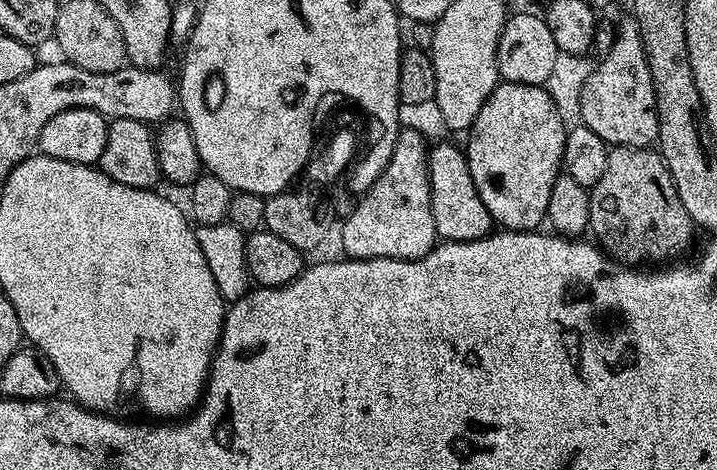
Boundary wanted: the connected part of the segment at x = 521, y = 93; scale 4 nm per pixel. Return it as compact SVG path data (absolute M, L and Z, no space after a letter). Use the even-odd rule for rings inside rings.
M501 82L490 94L490 98L486 98L482 110L478 110L478 118L474 118L466 133L466 155L470 178L474 178L474 186L478 186L478 198L482 198L486 210L490 210L493 221L501 229L531 232L545 223L550 206L550 190L554 190L554 182L562 174L565 135L566 125L562 122L547 87Z

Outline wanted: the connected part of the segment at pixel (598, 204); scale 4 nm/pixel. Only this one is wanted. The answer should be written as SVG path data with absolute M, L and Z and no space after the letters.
M609 147L606 174L590 189L588 201L588 226L591 235L596 235L595 243L625 266L672 262L683 257L680 255L692 244L694 225L690 214L682 206L678 190L674 190L674 178L670 178L666 162L651 147Z

